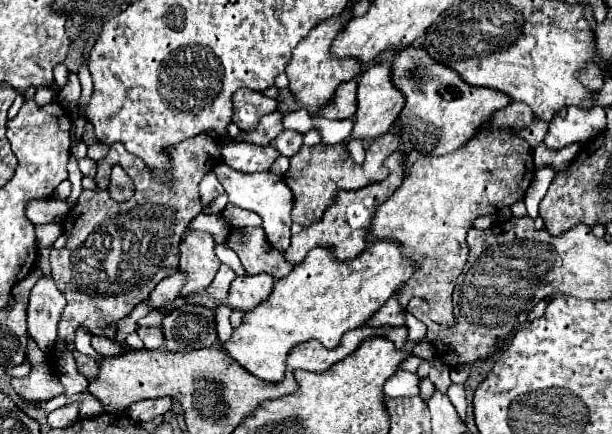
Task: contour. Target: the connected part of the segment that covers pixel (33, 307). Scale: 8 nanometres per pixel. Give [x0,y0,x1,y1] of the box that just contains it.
[28,276,64,352]

